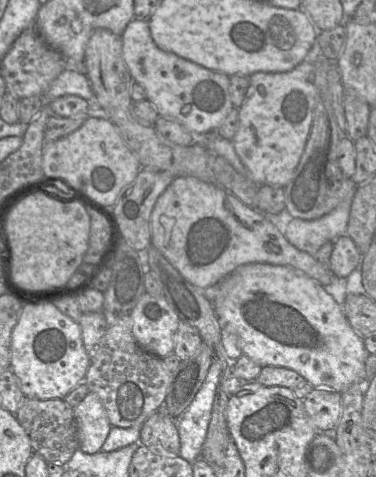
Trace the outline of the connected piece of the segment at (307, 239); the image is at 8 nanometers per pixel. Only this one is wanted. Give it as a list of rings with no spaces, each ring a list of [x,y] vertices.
[[[348,198],[333,211],[315,220],[289,218],[284,223],[284,235],[295,248],[314,256],[325,243],[334,242],[338,237],[346,234],[351,203],[352,198]]]

